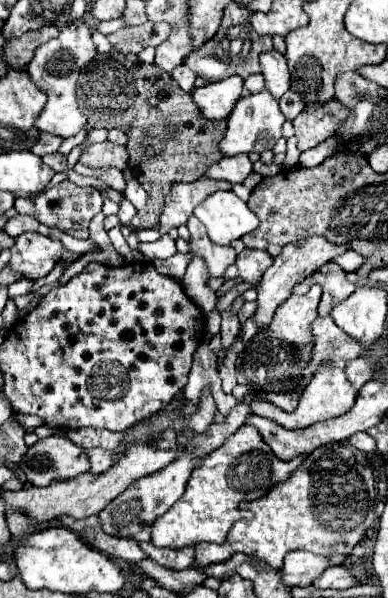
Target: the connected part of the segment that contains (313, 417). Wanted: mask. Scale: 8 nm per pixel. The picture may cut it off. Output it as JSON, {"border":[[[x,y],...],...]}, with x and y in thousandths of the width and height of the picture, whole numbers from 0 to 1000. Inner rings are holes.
{"border":[[[835,610],[835,614],[825,614],[825,620],[809,627],[809,634],[799,637],[799,644],[778,654],[773,674],[768,674],[768,681],[763,681],[753,691],[732,691],[727,684],[716,684],[716,681],[701,677],[701,674],[675,674],[670,684],[665,684],[665,694],[691,697],[691,701],[706,701],[711,707],[722,707],[722,711],[737,714],[737,717],[778,717],[778,714],[809,711],[809,707],[820,707],[820,704],[840,704],[840,701],[887,694],[892,687],[907,684],[912,671],[918,671],[918,651],[912,651],[912,644],[892,634],[887,620],[861,617],[856,610]]]}

